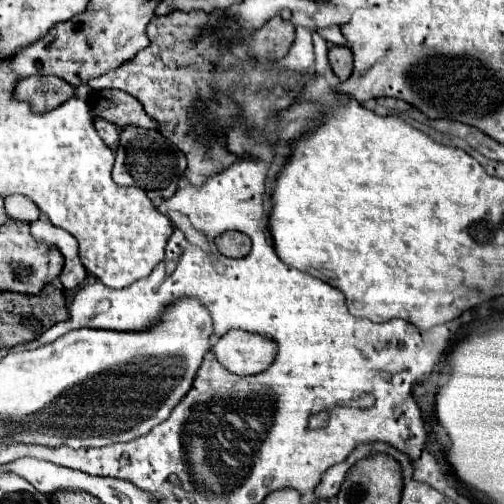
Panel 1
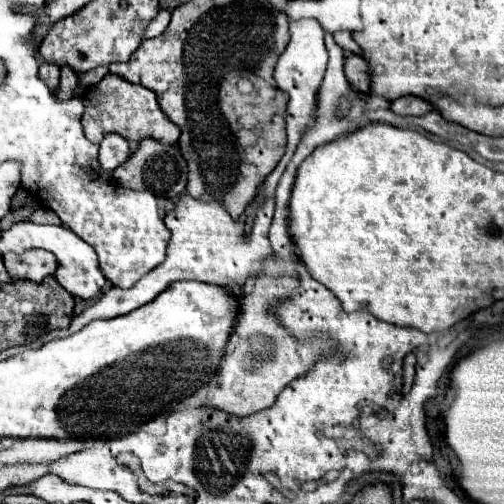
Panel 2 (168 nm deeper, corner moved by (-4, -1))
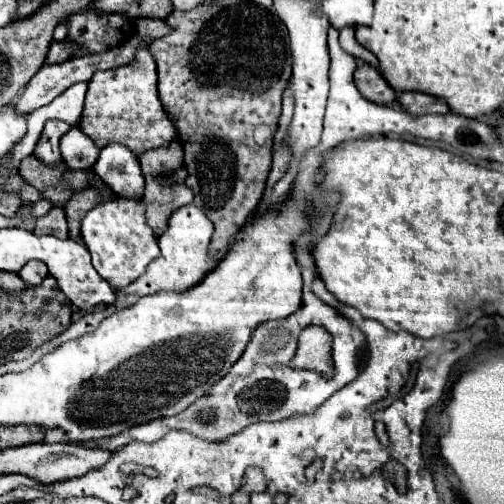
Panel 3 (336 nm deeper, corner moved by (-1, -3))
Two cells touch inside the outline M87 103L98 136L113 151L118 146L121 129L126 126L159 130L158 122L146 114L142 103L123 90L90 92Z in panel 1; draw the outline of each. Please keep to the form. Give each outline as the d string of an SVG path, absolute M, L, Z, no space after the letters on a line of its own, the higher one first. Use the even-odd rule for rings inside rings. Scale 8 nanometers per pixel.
M105 89L90 92L87 103L92 119L100 117L119 129L137 126L159 130L158 122L146 114L142 103L123 90Z
M100 117L93 119L93 122L96 132L98 132L98 136L102 138L104 144L115 151L116 146L118 146L121 129Z

